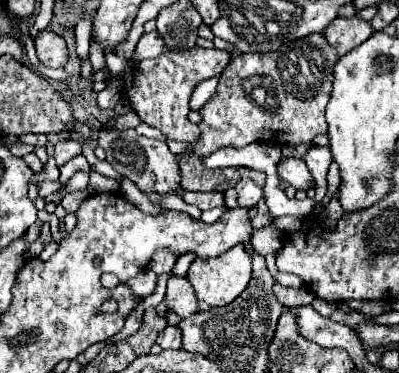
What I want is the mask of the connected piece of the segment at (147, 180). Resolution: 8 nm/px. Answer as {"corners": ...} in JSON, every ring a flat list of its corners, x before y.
{"corners":[[100,129,98,131,98,145,106,149,106,161,112,163,120,175,134,181,134,185,142,193,146,193,146,195,148,193,170,195,170,193,178,193,182,189,178,155,170,153,170,149,164,141,140,137,140,135,136,135,134,129,128,129,128,131,104,131,104,129]]}

